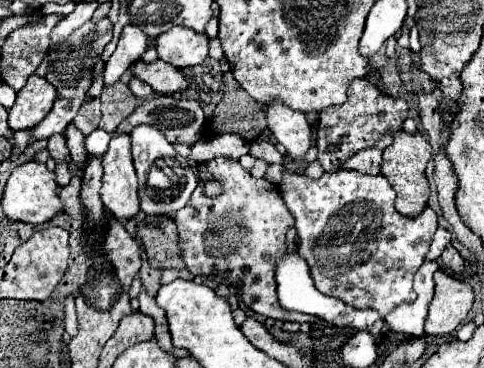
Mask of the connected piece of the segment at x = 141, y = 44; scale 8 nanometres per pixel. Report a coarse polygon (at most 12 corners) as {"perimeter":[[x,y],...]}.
{"perimeter":[[125,26],[105,66],[105,86],[117,82],[147,48],[137,26]]}

